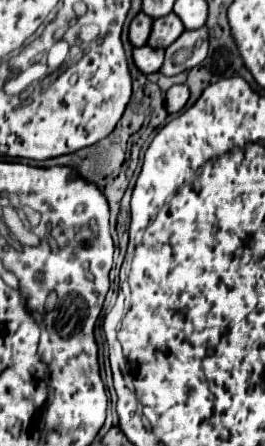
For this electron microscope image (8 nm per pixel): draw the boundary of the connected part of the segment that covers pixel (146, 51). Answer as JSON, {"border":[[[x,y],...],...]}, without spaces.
{"border":[[[145,45],[139,49],[133,49],[133,61],[143,75],[149,75],[159,71],[163,63],[163,53],[165,53],[163,49],[151,49],[149,45]]]}

